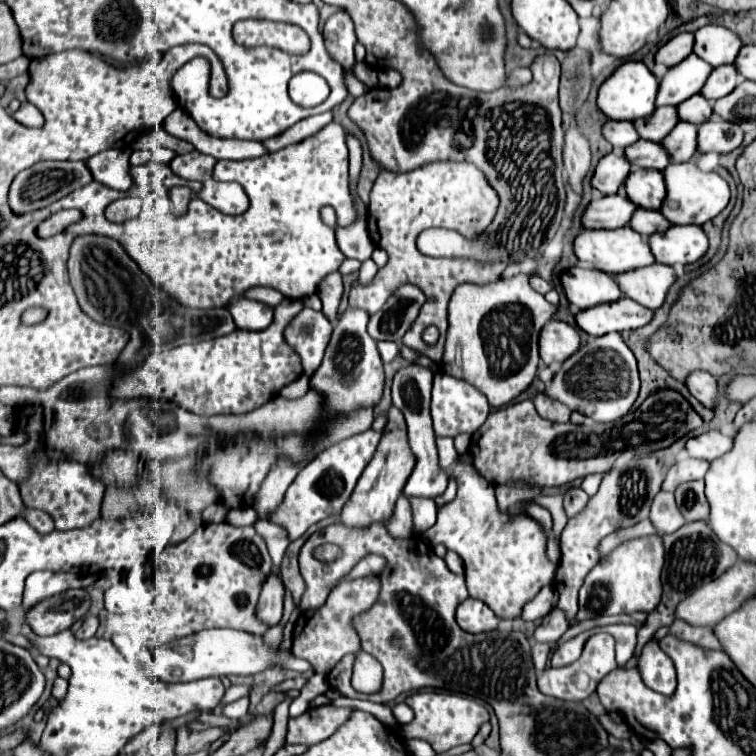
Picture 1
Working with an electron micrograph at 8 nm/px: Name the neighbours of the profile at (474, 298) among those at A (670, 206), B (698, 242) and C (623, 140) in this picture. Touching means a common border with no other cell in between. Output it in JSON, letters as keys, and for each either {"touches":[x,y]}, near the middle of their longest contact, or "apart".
{"A":"apart","B":"apart","C":"apart"}

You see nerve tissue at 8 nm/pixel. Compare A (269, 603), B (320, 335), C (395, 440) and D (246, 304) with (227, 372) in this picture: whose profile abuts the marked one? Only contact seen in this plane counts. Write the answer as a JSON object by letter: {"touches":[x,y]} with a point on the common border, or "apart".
{"A":"apart","B":{"touches":[289,345]},"C":"apart","D":{"touches":[258,330]}}

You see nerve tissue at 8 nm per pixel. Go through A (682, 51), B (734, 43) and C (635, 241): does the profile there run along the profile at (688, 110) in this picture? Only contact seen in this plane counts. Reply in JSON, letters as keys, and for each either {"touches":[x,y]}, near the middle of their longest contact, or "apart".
{"A":"apart","B":"apart","C":"apart"}

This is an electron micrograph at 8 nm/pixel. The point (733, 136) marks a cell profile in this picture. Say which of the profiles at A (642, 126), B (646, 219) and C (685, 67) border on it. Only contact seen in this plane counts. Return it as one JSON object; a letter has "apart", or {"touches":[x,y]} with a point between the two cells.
{"A":"apart","B":"apart","C":"apart"}

